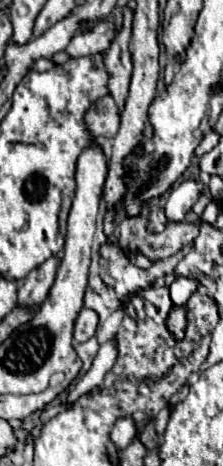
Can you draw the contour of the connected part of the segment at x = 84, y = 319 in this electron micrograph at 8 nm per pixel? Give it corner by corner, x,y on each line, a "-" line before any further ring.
83,308
77,322
75,322
75,340
77,342
87,342
95,334
97,322
99,322
97,312
93,312
89,308

